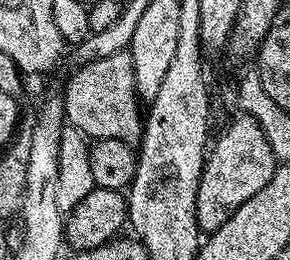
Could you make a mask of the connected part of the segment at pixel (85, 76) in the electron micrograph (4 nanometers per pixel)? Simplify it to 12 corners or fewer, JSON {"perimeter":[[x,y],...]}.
{"perimeter":[[129,51],[73,70],[65,123],[87,138],[137,145]]}

